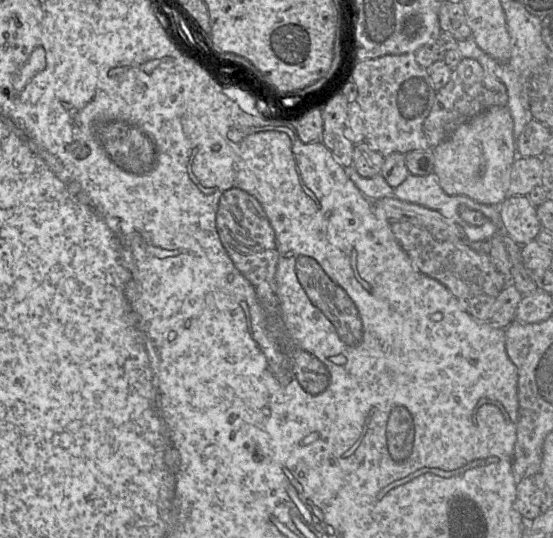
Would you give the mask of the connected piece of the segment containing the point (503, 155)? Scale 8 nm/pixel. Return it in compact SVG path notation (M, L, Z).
M492 107L458 127L432 149L434 172L440 187L448 195L461 195L485 205L499 206L509 195L508 171L518 157L514 123L506 107Z

